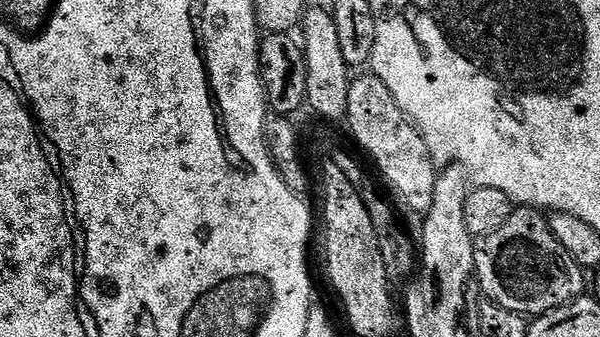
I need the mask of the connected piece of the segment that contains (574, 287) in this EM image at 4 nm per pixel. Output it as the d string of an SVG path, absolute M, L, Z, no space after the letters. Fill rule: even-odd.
M514 209L502 228L496 229L490 235L483 235L474 244L474 275L476 283L482 286L482 291L489 302L506 310L515 311L525 317L537 317L546 312L563 307L579 294L582 279L578 275L574 262L566 256L566 251L552 237L547 216L538 209Z

